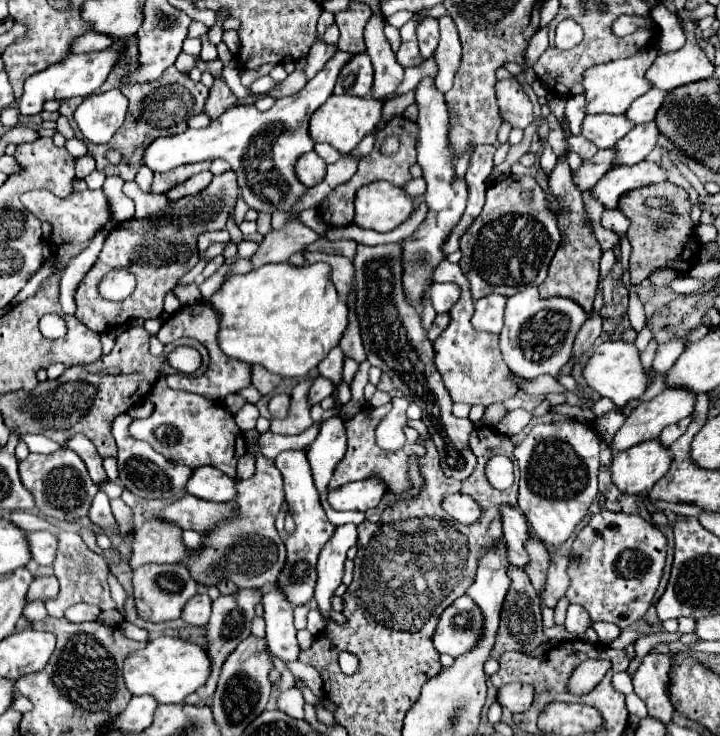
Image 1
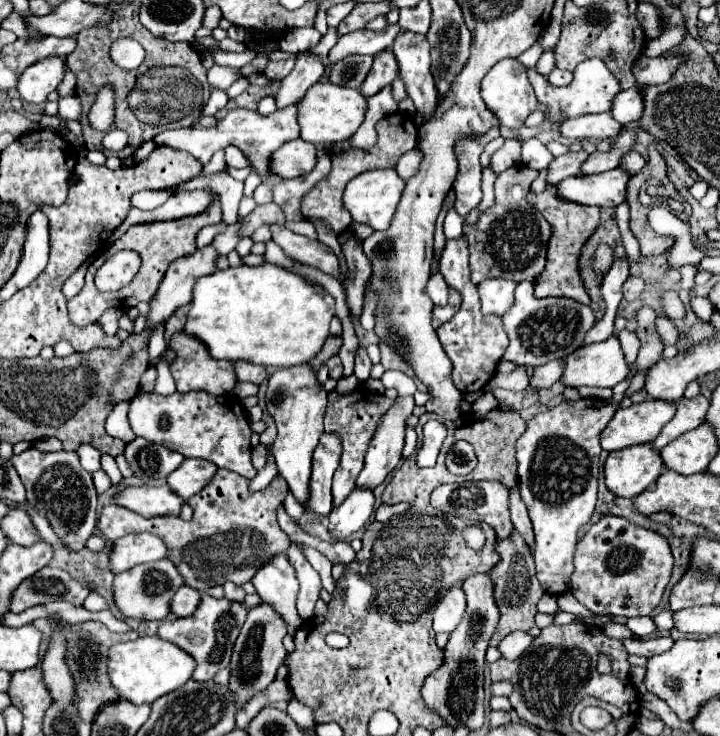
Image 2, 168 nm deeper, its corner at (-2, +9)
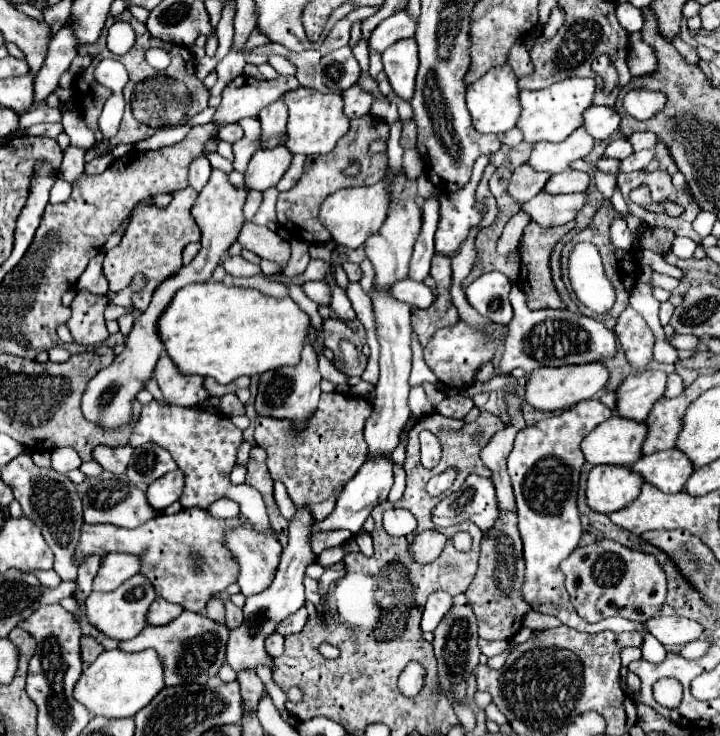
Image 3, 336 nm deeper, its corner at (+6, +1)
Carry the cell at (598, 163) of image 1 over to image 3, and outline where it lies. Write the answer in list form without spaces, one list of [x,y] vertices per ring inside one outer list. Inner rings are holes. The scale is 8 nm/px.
[[[522,165],[512,173],[512,179],[510,179],[510,185],[506,187],[506,193],[512,195],[512,199],[518,203],[526,203],[536,193],[542,191],[548,177],[550,175],[540,175],[540,173],[532,171],[528,165]]]

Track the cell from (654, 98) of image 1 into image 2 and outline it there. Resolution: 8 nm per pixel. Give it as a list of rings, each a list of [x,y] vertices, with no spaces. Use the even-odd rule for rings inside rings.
[[[638,87],[622,91],[612,101],[612,115],[622,125],[628,125],[632,121],[636,123],[642,117],[642,113],[644,113],[644,95]]]

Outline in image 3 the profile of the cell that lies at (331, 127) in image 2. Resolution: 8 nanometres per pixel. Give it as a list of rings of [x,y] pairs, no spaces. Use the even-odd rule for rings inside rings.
[[[298,87],[282,95],[288,107],[288,139],[286,147],[290,153],[302,155],[326,155],[334,149],[338,139],[348,131],[350,119],[342,111],[342,95],[338,93],[318,93],[314,89]]]

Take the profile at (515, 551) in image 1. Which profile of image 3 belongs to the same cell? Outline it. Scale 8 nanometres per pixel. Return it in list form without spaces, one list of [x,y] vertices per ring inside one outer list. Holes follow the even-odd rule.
[[[468,475],[460,491],[442,499],[432,519],[438,527],[456,525],[462,519],[472,519],[482,531],[488,531],[498,515],[496,491],[490,479]]]

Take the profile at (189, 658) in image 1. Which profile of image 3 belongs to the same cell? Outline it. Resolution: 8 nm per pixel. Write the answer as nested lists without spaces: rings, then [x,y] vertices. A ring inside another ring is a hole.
[[[112,649],[102,651],[96,657],[96,661],[82,671],[74,687],[74,699],[82,703],[92,715],[120,719],[134,717],[136,711],[146,707],[162,689],[164,689],[164,667],[160,667],[156,651],[146,649],[140,653],[126,653],[120,649]]]

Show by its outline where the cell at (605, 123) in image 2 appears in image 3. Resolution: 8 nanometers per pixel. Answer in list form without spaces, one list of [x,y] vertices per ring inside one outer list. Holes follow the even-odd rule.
[[[580,127],[560,143],[536,143],[526,163],[534,171],[560,173],[568,169],[576,159],[584,159],[592,147],[594,139],[584,131],[584,127]]]

